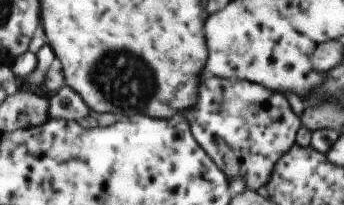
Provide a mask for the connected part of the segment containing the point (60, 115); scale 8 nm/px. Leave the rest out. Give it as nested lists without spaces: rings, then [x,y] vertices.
[[[63,86],[57,93],[49,95],[51,119],[77,120],[89,115],[90,107],[71,86]]]

